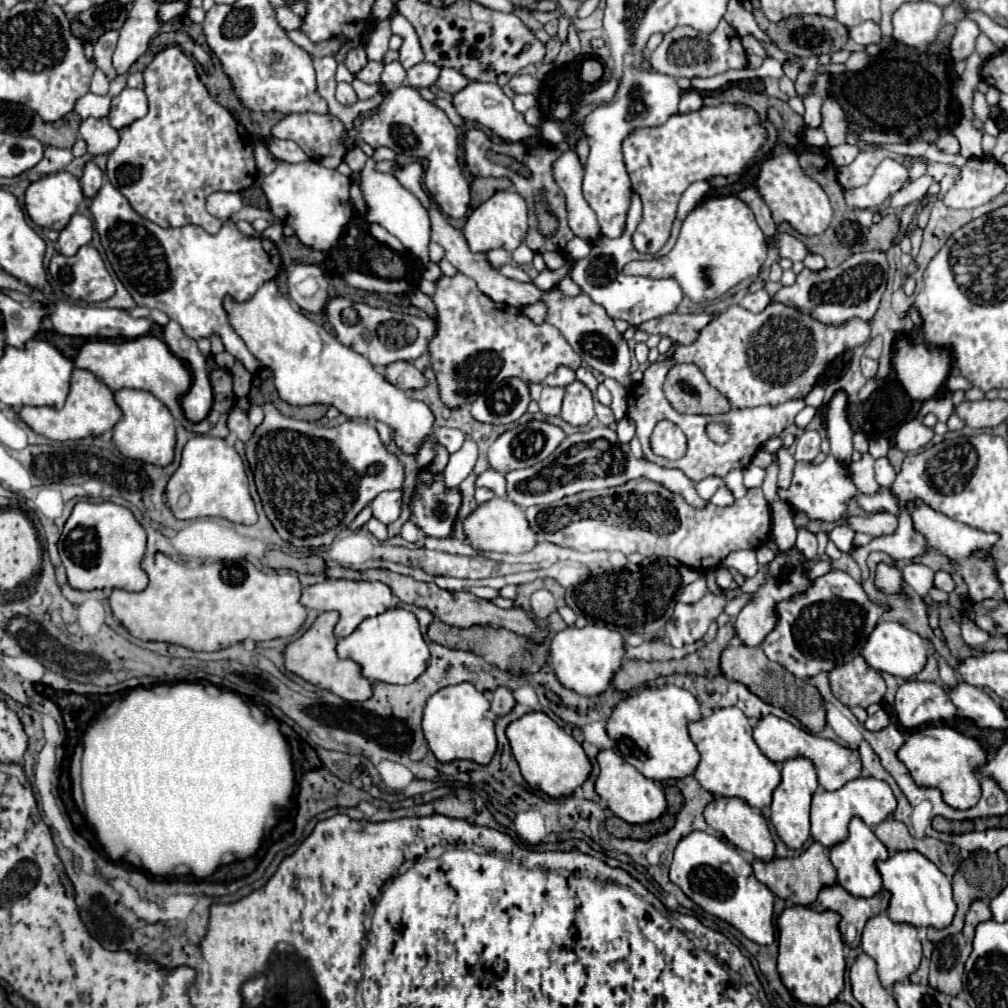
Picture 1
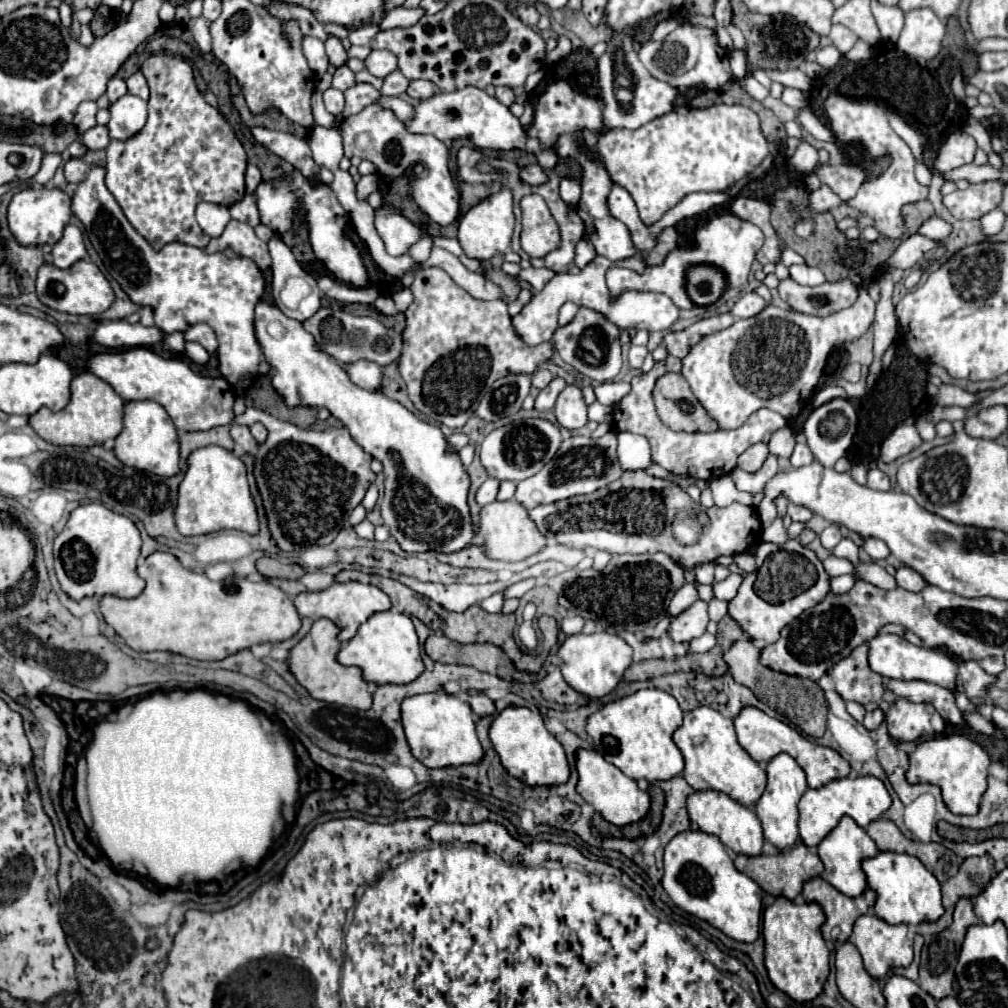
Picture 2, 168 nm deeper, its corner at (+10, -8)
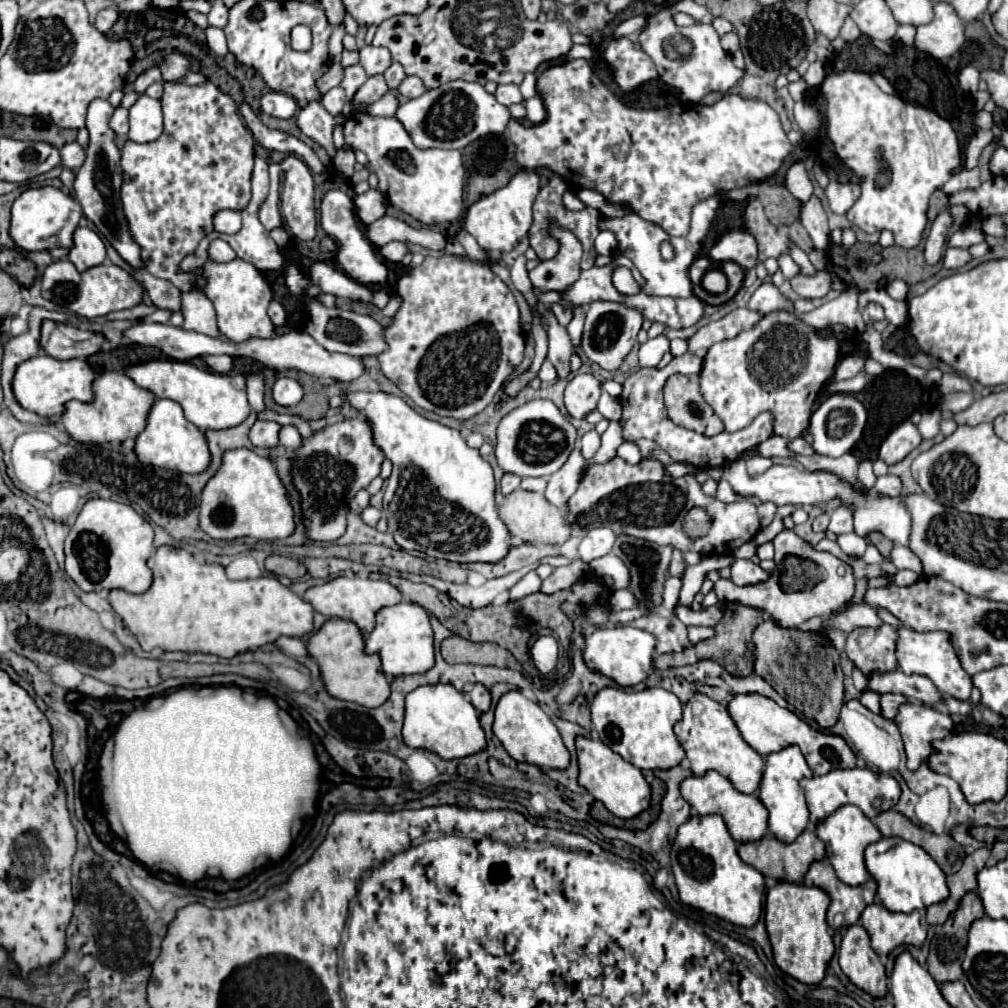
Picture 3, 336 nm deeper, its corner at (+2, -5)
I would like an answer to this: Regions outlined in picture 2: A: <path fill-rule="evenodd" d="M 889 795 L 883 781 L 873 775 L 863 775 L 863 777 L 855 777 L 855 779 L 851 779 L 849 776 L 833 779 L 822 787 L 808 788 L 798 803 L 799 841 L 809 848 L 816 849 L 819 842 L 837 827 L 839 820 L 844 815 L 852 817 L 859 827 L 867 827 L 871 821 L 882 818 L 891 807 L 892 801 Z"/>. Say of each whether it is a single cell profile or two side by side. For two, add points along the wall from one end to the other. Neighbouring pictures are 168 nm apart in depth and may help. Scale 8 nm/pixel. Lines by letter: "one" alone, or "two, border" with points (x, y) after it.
A: one

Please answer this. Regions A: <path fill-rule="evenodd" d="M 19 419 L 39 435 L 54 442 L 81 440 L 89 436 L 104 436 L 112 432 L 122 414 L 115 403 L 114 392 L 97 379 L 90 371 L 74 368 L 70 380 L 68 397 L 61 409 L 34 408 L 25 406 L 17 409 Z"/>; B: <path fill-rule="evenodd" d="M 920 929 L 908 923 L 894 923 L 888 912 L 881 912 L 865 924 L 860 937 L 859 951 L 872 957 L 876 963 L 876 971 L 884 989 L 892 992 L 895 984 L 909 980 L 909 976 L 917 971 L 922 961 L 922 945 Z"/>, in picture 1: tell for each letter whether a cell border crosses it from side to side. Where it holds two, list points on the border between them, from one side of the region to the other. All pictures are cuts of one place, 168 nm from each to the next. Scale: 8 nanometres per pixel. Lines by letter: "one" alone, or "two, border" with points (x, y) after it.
A: one
B: one

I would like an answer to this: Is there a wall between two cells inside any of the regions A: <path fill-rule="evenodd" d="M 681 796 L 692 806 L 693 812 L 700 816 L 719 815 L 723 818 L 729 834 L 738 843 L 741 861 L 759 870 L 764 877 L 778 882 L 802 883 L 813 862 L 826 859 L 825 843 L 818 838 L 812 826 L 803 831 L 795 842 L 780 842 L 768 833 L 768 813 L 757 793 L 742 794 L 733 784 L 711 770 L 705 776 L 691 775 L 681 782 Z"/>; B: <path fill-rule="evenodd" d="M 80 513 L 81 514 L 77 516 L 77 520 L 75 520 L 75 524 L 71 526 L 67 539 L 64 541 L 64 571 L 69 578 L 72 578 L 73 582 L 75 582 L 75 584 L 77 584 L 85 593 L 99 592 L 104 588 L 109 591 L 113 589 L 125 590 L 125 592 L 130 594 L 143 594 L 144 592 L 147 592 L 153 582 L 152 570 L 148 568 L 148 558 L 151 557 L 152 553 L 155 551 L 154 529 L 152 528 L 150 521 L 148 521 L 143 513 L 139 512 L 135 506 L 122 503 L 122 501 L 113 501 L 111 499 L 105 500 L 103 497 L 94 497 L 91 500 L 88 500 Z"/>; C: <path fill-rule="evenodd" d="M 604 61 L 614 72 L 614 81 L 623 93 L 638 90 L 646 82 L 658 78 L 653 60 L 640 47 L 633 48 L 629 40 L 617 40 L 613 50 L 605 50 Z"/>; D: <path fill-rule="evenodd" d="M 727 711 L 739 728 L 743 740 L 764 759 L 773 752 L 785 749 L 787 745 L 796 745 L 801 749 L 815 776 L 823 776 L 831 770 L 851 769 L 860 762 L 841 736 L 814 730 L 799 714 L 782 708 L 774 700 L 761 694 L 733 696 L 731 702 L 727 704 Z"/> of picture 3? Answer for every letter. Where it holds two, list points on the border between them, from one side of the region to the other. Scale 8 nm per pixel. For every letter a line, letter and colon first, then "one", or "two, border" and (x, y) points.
A: two, border (768, 834), (765, 834), (757, 841), (747, 841), (738, 844)
B: one
C: one
D: one

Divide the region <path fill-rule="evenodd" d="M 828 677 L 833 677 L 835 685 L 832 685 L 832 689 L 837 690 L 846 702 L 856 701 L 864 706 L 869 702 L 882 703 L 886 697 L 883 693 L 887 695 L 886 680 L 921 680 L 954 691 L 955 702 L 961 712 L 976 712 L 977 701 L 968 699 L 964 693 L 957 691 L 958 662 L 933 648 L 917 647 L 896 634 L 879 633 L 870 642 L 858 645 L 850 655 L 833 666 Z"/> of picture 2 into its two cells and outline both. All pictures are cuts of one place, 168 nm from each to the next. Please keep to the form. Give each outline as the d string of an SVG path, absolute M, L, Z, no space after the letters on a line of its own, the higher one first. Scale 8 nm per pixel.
M877 634L869 642L869 665L873 672L882 675L884 680L921 680L934 685L951 689L955 692L955 702L961 712L976 712L977 701L968 699L964 693L957 691L958 662L953 661L951 656L938 653L933 648L913 645L903 637L893 634Z
M869 642L858 645L850 655L837 662L828 675L835 681L832 689L846 702L856 701L865 706L869 702L882 703L886 697L883 693L887 695L883 676L870 668L869 649Z

